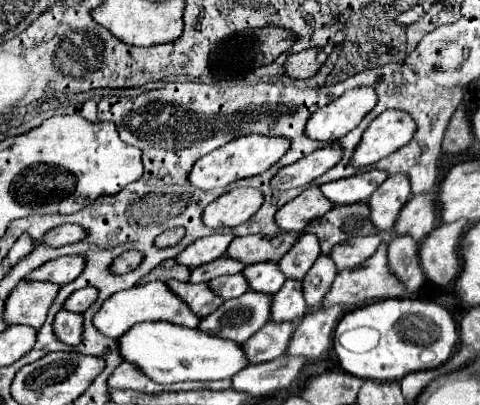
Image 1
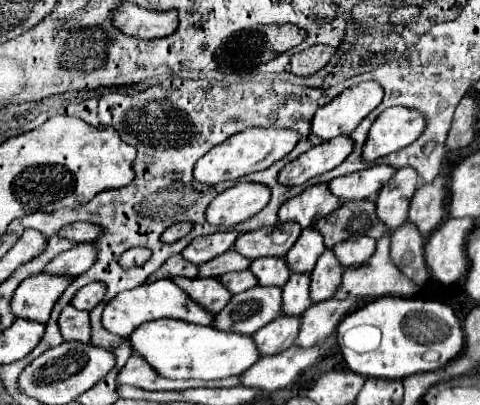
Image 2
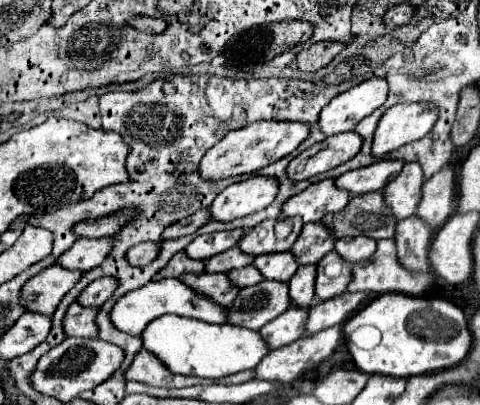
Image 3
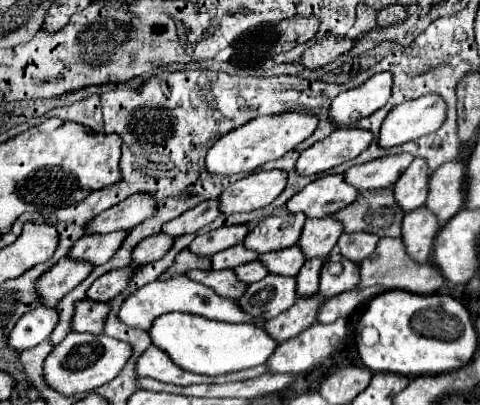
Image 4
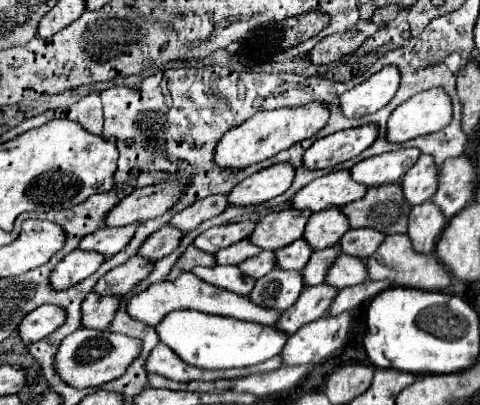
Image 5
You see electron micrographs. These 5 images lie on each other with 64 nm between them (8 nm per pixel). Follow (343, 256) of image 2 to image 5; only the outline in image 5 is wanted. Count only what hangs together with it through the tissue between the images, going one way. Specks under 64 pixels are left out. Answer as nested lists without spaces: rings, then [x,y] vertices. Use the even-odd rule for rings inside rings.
[[[358,228],[358,230],[348,230],[342,240],[340,248],[348,256],[356,256],[360,260],[366,260],[376,252],[380,242],[384,240],[384,234],[372,228]]]

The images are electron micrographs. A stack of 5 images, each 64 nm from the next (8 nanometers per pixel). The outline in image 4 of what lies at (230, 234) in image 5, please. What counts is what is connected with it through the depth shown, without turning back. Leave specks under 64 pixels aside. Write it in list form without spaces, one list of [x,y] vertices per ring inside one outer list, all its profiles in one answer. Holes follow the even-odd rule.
[[[228,226],[228,228],[218,228],[218,230],[212,230],[208,234],[202,234],[202,236],[196,236],[192,240],[192,244],[188,246],[188,250],[196,256],[214,256],[216,252],[222,252],[230,246],[236,246],[244,240],[244,236],[248,234],[248,226]]]

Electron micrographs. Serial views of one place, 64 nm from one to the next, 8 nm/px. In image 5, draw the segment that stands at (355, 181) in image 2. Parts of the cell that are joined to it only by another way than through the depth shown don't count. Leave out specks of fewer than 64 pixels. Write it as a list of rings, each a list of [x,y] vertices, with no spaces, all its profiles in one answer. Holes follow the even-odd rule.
[[[402,148],[396,152],[362,160],[350,168],[350,174],[352,174],[352,180],[356,180],[358,184],[364,184],[366,188],[394,184],[404,178],[404,174],[412,168],[418,156],[420,156],[420,150]]]

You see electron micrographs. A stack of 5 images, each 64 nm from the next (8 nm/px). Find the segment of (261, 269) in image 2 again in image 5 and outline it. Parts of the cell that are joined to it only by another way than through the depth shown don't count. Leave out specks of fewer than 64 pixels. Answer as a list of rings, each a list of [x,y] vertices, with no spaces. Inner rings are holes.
[[[300,238],[294,244],[288,244],[286,248],[276,250],[276,266],[282,270],[300,272],[306,266],[310,254],[312,254],[312,248]]]

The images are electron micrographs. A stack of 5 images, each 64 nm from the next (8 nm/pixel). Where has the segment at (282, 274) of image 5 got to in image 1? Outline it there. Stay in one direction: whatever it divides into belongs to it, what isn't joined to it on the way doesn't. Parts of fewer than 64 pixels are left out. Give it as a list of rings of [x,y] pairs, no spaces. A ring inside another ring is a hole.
[[[248,290],[244,296],[224,302],[216,312],[200,320],[198,328],[224,340],[244,344],[270,318],[270,296]]]

